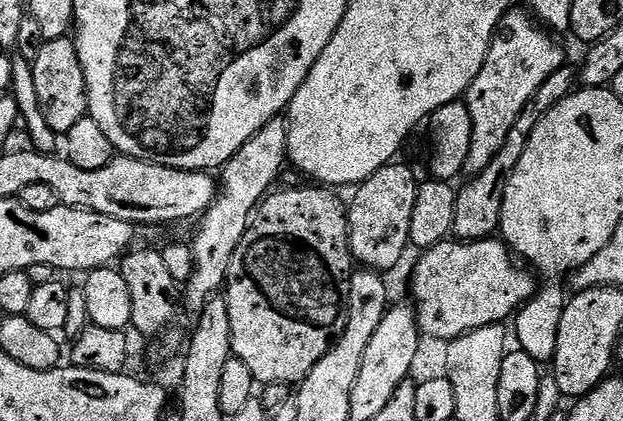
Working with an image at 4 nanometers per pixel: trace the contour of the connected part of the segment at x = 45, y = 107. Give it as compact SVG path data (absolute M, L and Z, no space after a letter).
M73 36L46 41L40 47L40 55L32 62L36 79L36 99L40 99L40 111L48 119L48 127L59 135L66 135L80 120L88 116L90 100L84 79L84 67L80 63L78 47Z

